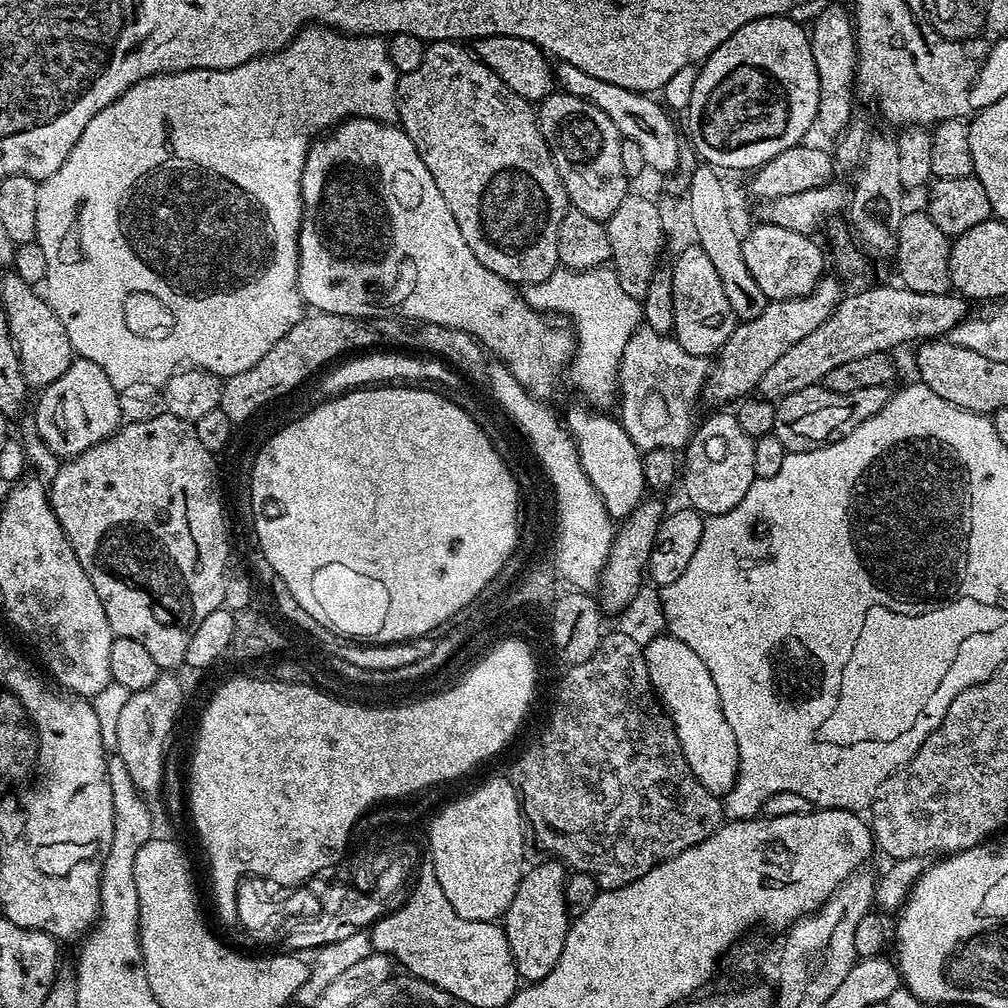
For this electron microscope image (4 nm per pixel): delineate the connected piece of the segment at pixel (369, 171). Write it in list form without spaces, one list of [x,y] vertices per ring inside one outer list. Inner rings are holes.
[[[353,116],[337,124],[323,138],[313,139],[308,145],[308,153],[302,166],[300,197],[304,203],[304,213],[300,219],[298,238],[298,290],[309,309],[357,318],[399,316],[409,320],[438,322],[438,326],[450,326],[454,330],[462,330],[475,336],[491,355],[492,352],[496,355],[495,359],[499,363],[512,372],[526,392],[531,392],[535,397],[548,398],[546,396],[555,390],[556,383],[560,380],[560,371],[569,367],[572,353],[576,350],[576,333],[568,317],[545,314],[537,308],[531,308],[518,291],[517,285],[509,284],[498,274],[494,274],[494,270],[486,270],[486,266],[482,266],[482,262],[474,258],[474,250],[466,246],[466,238],[462,238],[462,230],[458,230],[458,222],[454,222],[454,214],[450,214],[450,206],[446,206],[446,198],[442,198],[438,182],[434,182],[430,170],[426,170],[426,162],[422,162],[414,142],[410,142],[403,128],[392,122],[371,120],[368,116]]]

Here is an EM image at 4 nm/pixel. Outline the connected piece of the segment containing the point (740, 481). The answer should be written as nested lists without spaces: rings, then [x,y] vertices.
[[[731,411],[716,412],[709,420],[701,424],[699,421],[682,452],[682,484],[683,480],[687,503],[708,518],[727,516],[734,506],[738,506],[738,502],[742,502],[742,498],[746,498],[746,490],[750,490],[752,483],[757,480],[754,474],[754,440],[746,434],[746,430],[742,430],[742,426],[738,426]]]

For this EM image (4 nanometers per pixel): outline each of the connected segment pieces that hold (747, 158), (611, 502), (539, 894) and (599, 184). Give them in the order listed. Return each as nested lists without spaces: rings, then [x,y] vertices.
[[[788,14],[767,16],[742,26],[742,30],[734,30],[734,34],[730,34],[730,38],[726,38],[726,42],[722,42],[722,46],[718,46],[718,50],[711,52],[699,65],[697,81],[694,83],[694,92],[691,95],[686,117],[688,117],[688,132],[692,135],[692,144],[696,147],[697,154],[701,156],[699,159],[703,163],[711,164],[717,170],[724,170],[724,168],[755,170],[770,162],[770,158],[782,154],[782,150],[790,150],[790,146],[801,143],[807,137],[804,135],[814,128],[818,114],[818,69],[814,66],[814,54],[810,50],[809,29],[805,25],[803,28],[798,21],[791,20],[792,18]]]
[[[591,407],[572,408],[566,416],[569,436],[576,443],[582,470],[593,483],[613,521],[623,521],[639,506],[646,496],[646,485],[642,474],[642,453],[630,442],[630,434],[615,415],[605,414]]]
[[[548,858],[545,861],[545,864],[540,864],[537,868],[529,867],[520,877],[518,890],[502,917],[502,927],[510,942],[510,954],[514,958],[517,977],[524,982],[535,982],[546,978],[546,974],[550,974],[550,970],[558,966],[558,958],[562,958],[562,946],[566,946],[566,934],[570,927],[568,914],[570,896],[564,891],[566,869],[555,859]]]
[[[554,90],[538,104],[540,132],[548,149],[552,151],[552,161],[562,178],[562,186],[568,195],[571,207],[582,210],[582,214],[595,220],[607,221],[614,210],[618,210],[622,198],[630,194],[628,175],[622,170],[620,155],[620,132],[598,110],[582,98],[563,90]]]

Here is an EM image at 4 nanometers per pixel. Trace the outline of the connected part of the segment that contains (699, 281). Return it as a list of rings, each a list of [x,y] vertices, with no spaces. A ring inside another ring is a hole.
[[[699,246],[682,249],[676,264],[671,265],[671,270],[674,286],[674,339],[682,346],[682,350],[690,350],[690,354],[715,357],[738,323],[722,288],[718,271],[714,270],[709,255]]]

